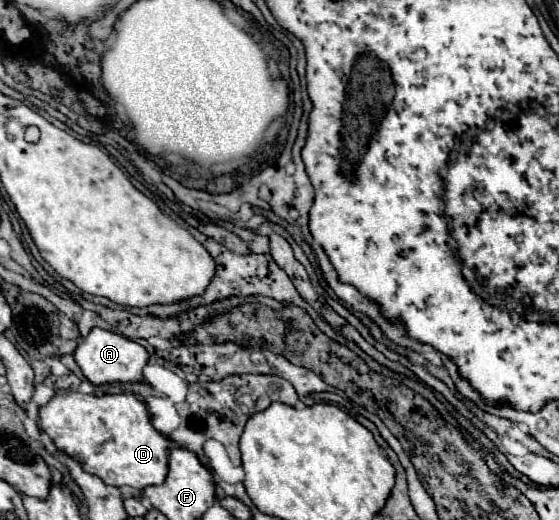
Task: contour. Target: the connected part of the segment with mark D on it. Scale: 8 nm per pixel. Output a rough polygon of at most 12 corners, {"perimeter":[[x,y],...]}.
{"perimeter":[[132,393],[54,395],[54,447],[106,485],[166,479],[174,441]]}

